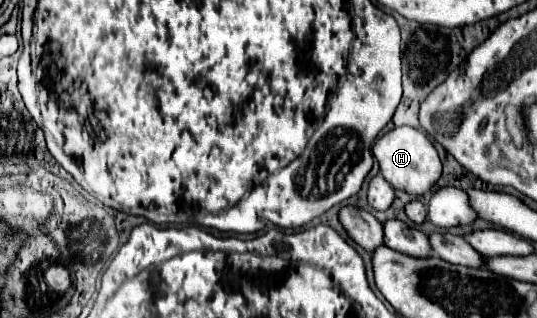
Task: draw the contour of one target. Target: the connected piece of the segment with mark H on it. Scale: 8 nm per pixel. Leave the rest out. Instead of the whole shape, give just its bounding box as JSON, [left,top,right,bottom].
[373,127,441,195]

